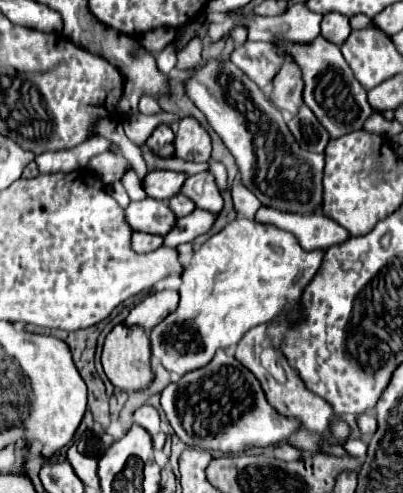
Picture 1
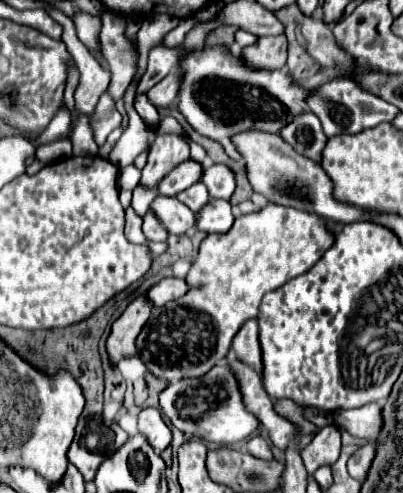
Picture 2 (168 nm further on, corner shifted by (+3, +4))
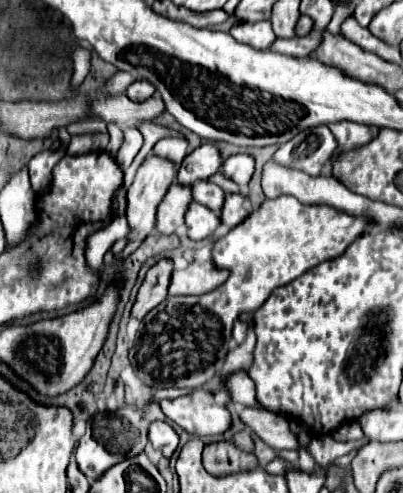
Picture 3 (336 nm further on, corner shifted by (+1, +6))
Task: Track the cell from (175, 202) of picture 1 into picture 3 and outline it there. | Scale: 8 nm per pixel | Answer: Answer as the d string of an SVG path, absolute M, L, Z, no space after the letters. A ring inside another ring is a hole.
M200 181L192 185L194 191L194 201L198 201L200 205L206 205L208 209L214 209L214 213L220 213L224 207L224 191L208 181Z

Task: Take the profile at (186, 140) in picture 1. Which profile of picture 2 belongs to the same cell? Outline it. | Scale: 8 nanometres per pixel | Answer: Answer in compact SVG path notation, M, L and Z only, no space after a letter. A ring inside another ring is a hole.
M186 133L156 135L148 153L148 163L142 169L140 183L156 189L158 181L186 159L190 159L190 139Z

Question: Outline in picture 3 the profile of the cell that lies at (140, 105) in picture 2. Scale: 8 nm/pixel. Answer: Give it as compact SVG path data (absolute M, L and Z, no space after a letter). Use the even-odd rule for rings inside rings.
M138 79L134 81L128 89L126 89L126 95L132 99L132 101L146 101L150 95L154 95L154 85L148 83L146 79Z

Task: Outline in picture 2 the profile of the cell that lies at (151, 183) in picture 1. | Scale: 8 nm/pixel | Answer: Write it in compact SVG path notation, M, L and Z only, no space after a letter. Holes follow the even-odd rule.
M192 159L180 163L158 183L160 195L166 195L166 197L178 195L180 191L188 189L190 185L194 185L200 179L200 171L202 171L202 165Z

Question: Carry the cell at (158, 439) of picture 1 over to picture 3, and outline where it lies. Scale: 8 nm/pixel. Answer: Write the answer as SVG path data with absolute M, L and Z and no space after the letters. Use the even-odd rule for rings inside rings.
M154 421L150 425L148 437L150 437L152 447L160 449L164 453L164 457L168 457L168 459L178 449L178 433L168 423L164 423L164 421Z

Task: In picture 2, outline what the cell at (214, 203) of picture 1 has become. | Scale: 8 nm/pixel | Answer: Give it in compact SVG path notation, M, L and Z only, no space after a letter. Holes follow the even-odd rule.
M210 165L204 169L200 183L206 185L210 199L230 199L234 193L234 175L226 165Z

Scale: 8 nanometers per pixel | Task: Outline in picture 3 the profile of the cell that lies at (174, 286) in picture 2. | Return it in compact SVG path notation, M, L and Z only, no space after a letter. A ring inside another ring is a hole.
M192 261L186 269L174 269L170 295L204 295L228 279L228 269L218 269L212 261Z

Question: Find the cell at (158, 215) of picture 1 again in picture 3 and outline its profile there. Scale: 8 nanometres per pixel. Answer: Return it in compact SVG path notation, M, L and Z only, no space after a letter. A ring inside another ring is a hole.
M196 201L190 203L190 209L186 213L186 227L188 227L188 235L192 241L202 241L208 239L220 225L220 217L210 211L204 205L198 205Z

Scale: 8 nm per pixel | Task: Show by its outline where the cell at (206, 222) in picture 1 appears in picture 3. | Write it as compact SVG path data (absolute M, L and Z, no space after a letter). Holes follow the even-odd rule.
M228 193L226 195L226 205L222 209L222 223L228 225L228 227L236 227L238 223L242 223L248 215L248 211L244 209L244 203L246 203L248 195L244 193Z

